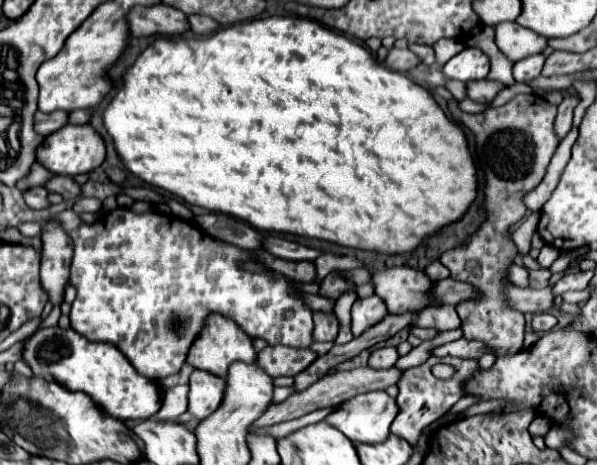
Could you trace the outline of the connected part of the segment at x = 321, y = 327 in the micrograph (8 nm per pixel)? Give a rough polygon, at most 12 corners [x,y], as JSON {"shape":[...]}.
{"shape":[[313,312],[315,342],[333,342],[339,320],[333,312]]}

